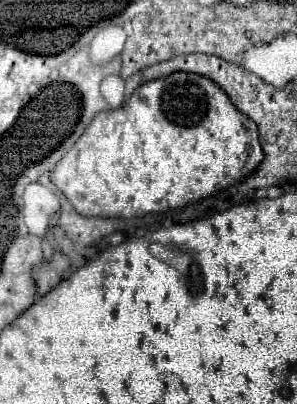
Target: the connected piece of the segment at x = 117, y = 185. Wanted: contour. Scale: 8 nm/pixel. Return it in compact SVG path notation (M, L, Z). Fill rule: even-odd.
M173 73L173 75L167 75L163 79L149 81L149 83L141 85L121 109L111 109L111 111L97 113L93 123L83 133L83 137L57 163L57 167L51 173L51 181L67 197L67 201L73 205L73 209L77 213L81 213L83 217L121 217L121 219L131 219L131 217L145 217L149 213L165 213L165 211L179 209L179 207L185 207L189 203L197 203L201 199L207 199L215 191L227 189L227 187L243 181L249 173L253 173L253 169L257 169L257 165L261 161L263 161L263 149L261 149L261 143L257 139L255 123L249 117L245 117L241 111L235 109L235 105L229 101L229 97L225 97L225 93L219 89L219 85L209 81L209 79L205 79L205 77L193 75L193 73Z

